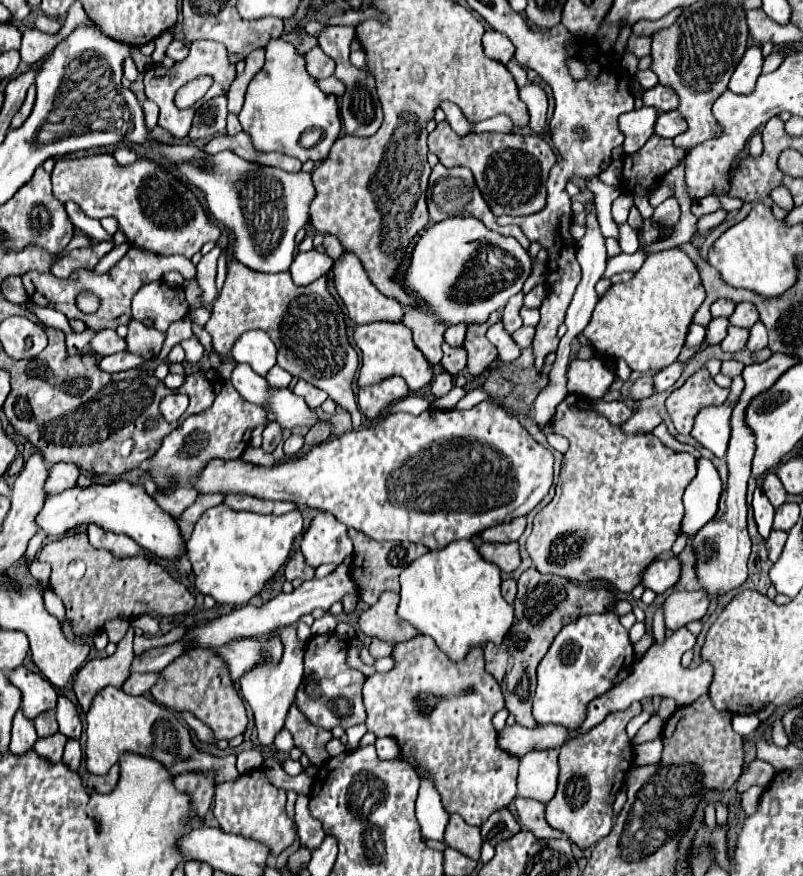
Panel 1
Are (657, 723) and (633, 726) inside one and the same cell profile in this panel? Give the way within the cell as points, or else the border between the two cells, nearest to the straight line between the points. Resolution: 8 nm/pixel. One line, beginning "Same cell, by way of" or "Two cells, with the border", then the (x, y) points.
Two cells, with the border (632, 740), (641, 729), (641, 726), (649, 721), (652, 713)

